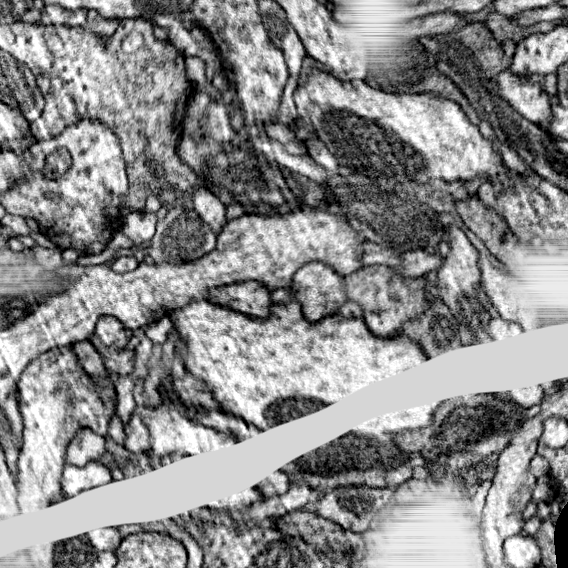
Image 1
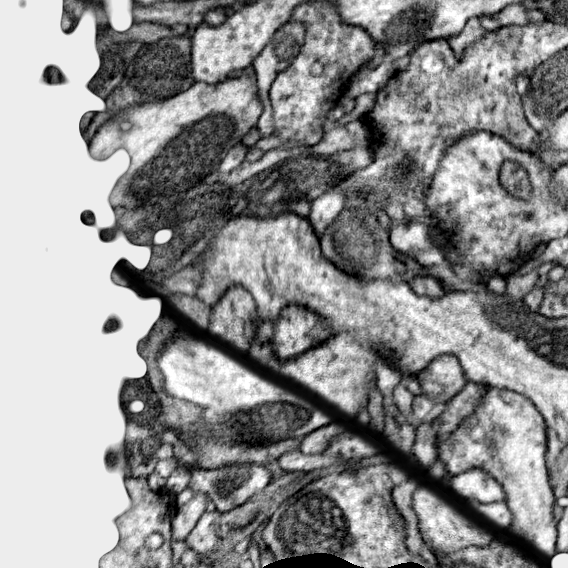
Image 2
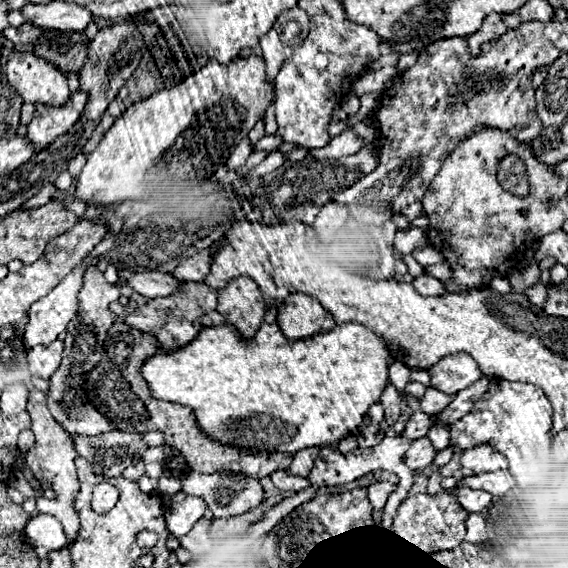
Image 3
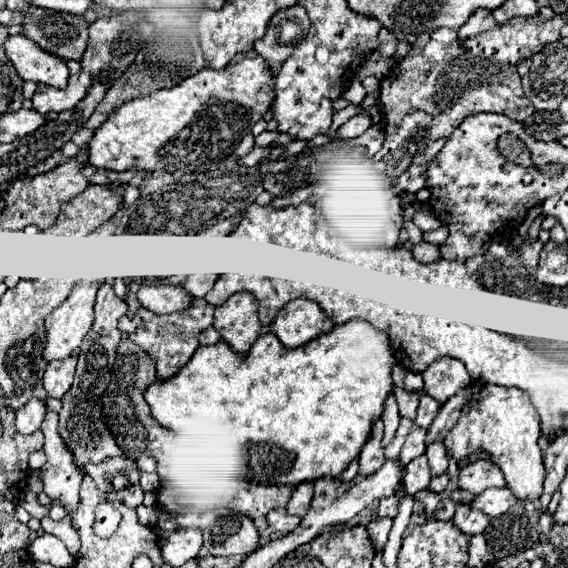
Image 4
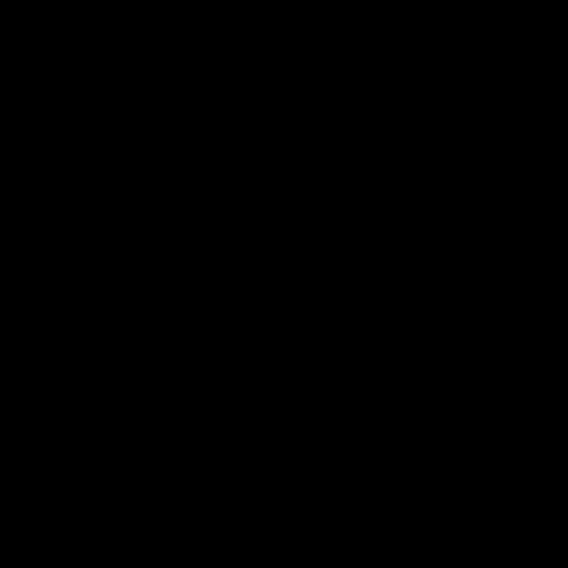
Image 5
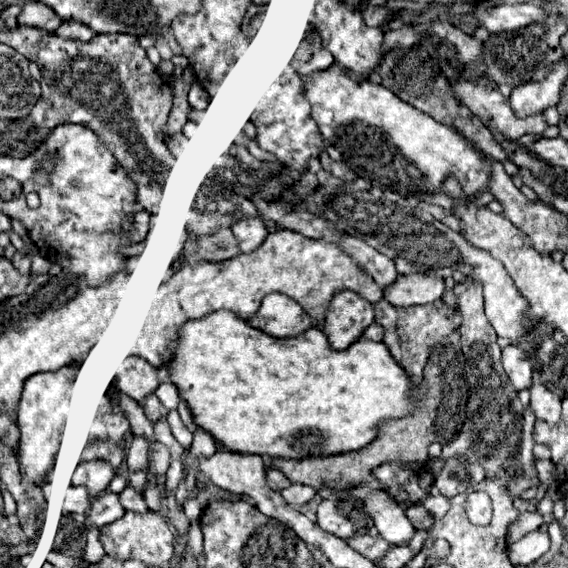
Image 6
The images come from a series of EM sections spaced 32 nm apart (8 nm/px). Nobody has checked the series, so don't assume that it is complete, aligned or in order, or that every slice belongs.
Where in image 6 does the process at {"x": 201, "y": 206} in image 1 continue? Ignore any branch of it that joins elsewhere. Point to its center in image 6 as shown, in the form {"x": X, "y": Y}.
{"x": 250, "y": 234}

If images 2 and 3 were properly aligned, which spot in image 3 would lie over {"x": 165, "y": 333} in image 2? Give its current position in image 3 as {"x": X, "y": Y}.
{"x": 145, "y": 346}

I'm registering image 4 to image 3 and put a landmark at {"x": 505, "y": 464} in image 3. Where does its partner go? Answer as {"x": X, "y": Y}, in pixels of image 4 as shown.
{"x": 501, "y": 480}

